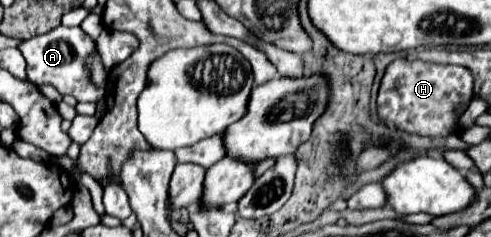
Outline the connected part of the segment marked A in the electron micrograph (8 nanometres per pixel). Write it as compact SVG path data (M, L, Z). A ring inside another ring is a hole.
M58 26L54 30L50 30L48 34L42 36L34 36L26 42L22 42L18 46L26 58L26 74L28 80L34 82L36 86L44 86L50 84L54 86L62 96L70 94L74 96L78 102L98 102L100 98L104 98L106 88L100 88L92 82L90 78L90 68L86 66L88 56L96 50L94 40L90 36L86 36L78 26L76 28L64 28Z

